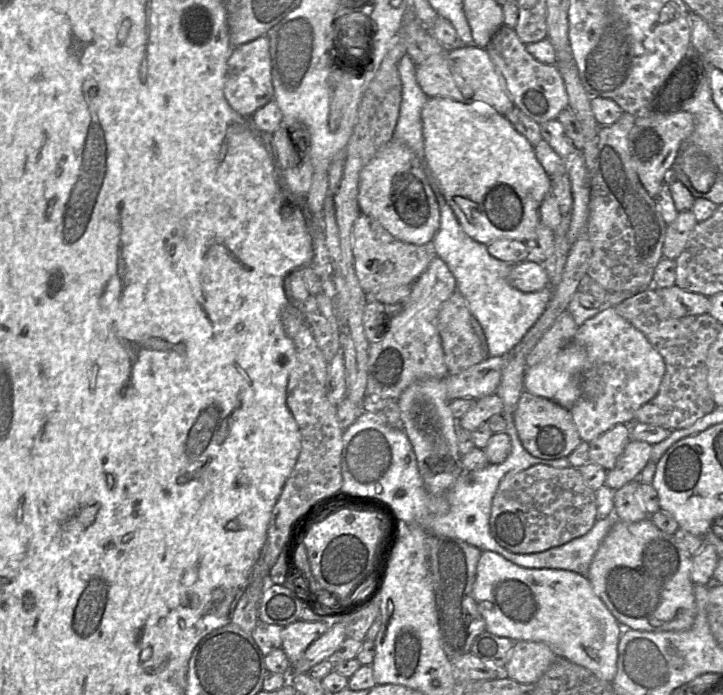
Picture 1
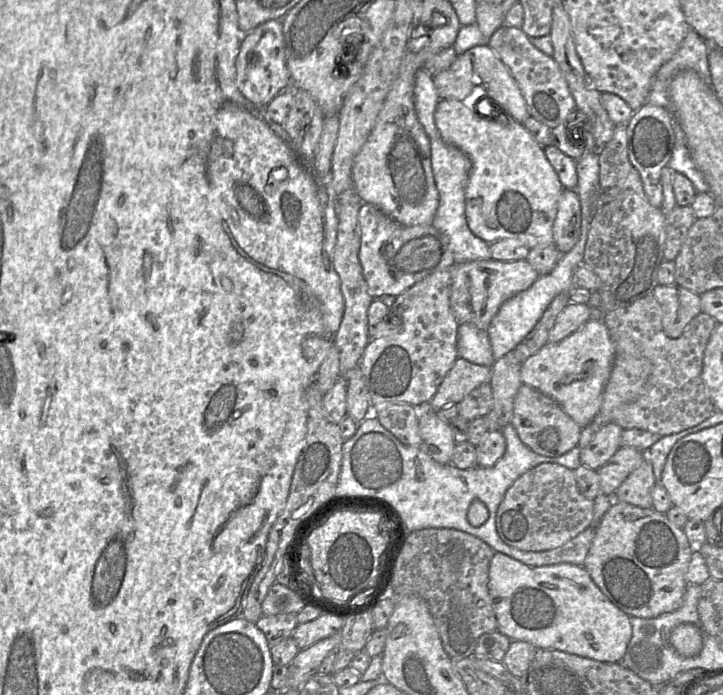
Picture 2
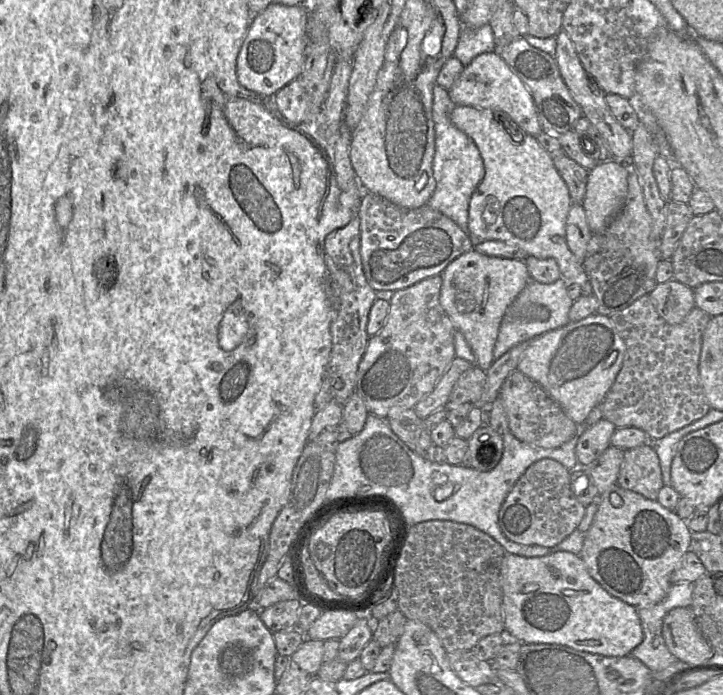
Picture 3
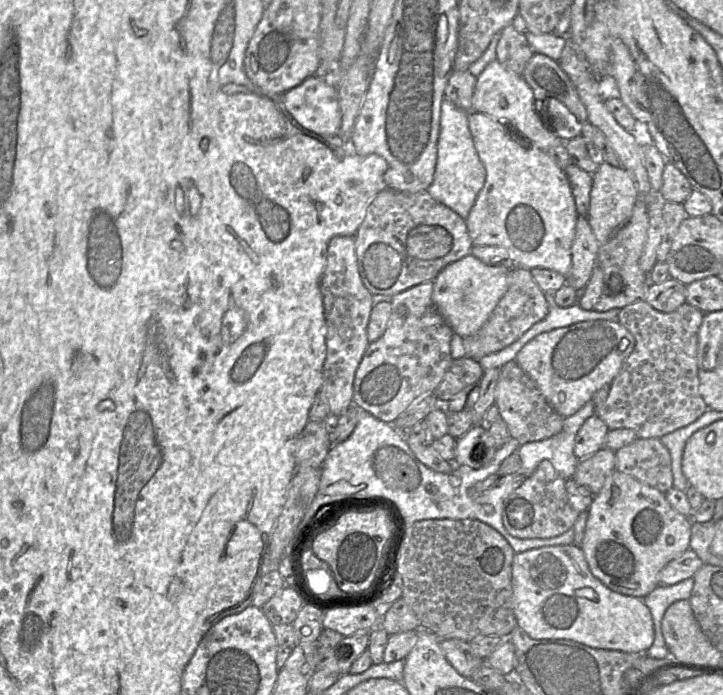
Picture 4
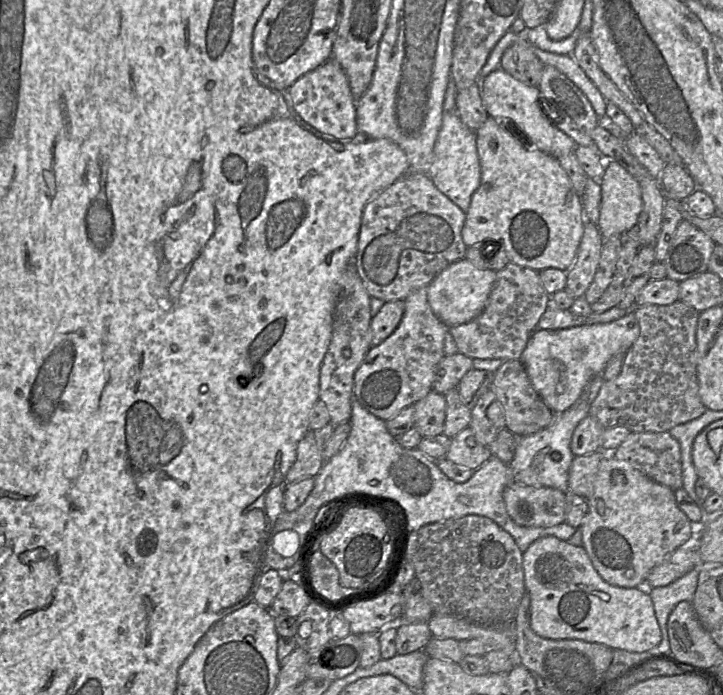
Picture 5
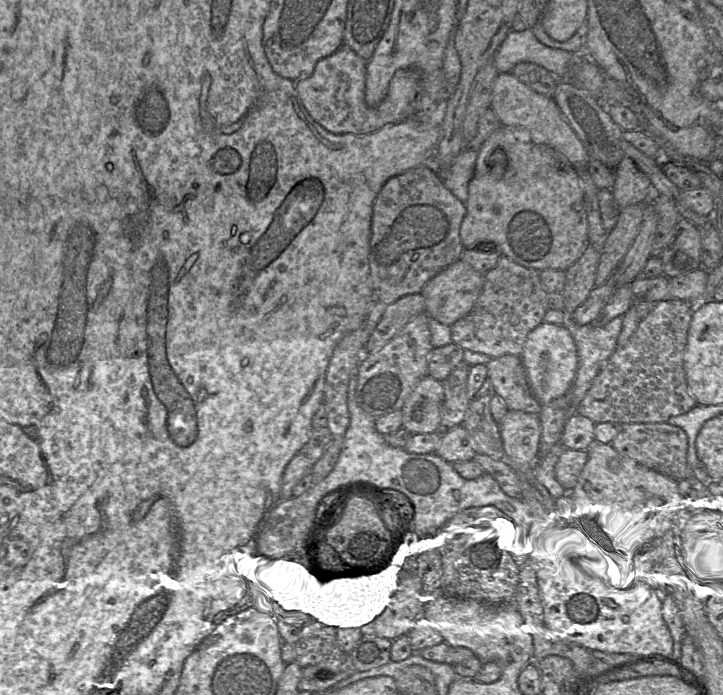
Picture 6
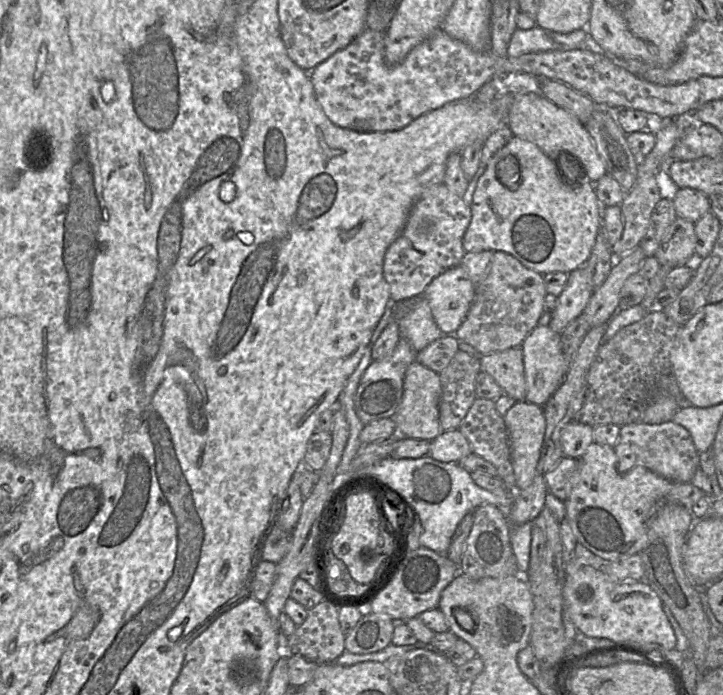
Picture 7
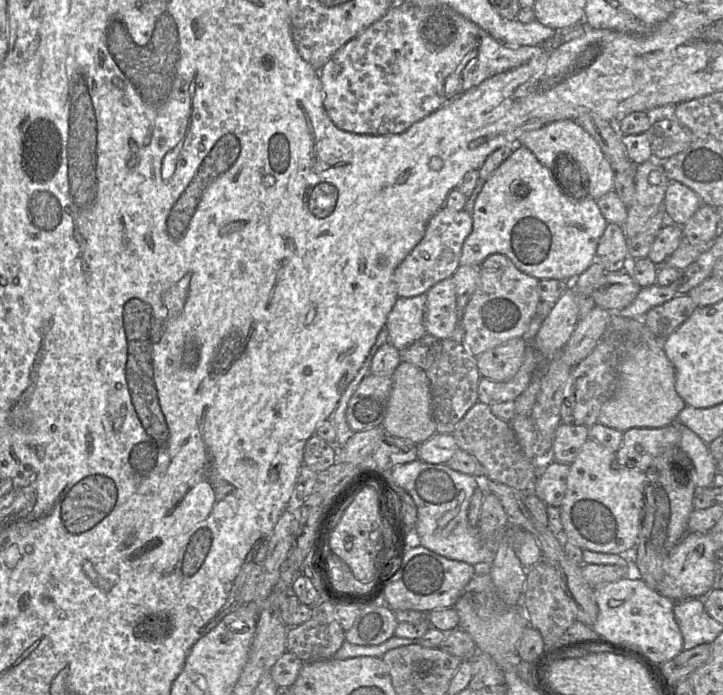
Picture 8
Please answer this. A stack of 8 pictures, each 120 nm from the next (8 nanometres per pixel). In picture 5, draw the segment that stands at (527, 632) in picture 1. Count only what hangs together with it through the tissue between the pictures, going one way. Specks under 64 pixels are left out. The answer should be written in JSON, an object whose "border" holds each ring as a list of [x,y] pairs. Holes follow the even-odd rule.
{"border":[[[545,536],[522,553],[522,566],[525,590],[530,597],[530,627],[538,636],[582,640],[636,653],[649,651],[661,642],[649,594],[639,588],[621,588],[604,581],[582,546]]]}

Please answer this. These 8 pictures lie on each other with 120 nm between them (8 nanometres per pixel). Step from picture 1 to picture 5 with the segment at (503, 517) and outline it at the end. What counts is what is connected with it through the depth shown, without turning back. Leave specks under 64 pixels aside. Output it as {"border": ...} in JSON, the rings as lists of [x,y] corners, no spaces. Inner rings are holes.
{"border":[[[508,484],[503,500],[510,518],[524,527],[553,527],[565,523],[565,493],[549,487]]]}

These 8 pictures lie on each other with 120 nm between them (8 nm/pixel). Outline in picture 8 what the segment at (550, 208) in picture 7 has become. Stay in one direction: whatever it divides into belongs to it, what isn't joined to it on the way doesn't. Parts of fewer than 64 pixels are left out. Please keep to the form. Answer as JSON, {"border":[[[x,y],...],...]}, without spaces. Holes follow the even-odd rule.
{"border":[[[516,144],[509,157],[485,181],[474,203],[472,231],[463,243],[460,264],[480,266],[489,255],[503,254],[520,271],[538,280],[573,281],[596,260],[598,243],[608,224],[596,200],[589,195],[589,184],[582,188],[588,194],[581,201],[570,197],[581,188],[565,195],[553,171],[542,165],[527,147]]]}

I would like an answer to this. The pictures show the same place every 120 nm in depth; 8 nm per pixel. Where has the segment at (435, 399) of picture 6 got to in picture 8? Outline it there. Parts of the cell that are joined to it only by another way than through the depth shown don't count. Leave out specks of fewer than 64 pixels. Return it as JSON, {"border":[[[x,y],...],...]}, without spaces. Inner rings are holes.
{"border":[[[401,361],[392,375],[390,397],[381,426],[385,433],[410,440],[415,444],[422,444],[436,433],[436,426],[432,417],[430,381],[425,370]]]}

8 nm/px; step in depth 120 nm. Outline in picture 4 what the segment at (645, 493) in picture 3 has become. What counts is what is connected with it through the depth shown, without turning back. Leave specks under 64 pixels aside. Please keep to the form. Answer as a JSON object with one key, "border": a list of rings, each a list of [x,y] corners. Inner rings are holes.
{"border":[[[637,438],[615,452],[616,470],[666,494],[673,488],[671,455],[659,438]]]}

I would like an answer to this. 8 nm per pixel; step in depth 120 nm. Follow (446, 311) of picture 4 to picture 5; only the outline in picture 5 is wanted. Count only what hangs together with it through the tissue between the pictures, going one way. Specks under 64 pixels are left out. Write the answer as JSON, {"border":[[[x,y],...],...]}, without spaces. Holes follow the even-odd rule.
{"border":[[[466,258],[460,259],[442,270],[426,287],[429,305],[448,327],[470,322],[484,310],[496,278],[494,270],[479,269]]]}

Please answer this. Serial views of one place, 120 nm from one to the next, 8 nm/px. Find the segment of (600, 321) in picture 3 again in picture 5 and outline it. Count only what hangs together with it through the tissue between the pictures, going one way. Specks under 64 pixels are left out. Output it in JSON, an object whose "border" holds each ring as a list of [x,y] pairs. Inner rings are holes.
{"border":[[[633,310],[608,323],[583,324],[557,330],[535,330],[520,360],[535,391],[555,414],[560,414],[577,401],[594,377],[603,375],[615,355],[625,354],[632,347],[639,333],[639,323]]]}

